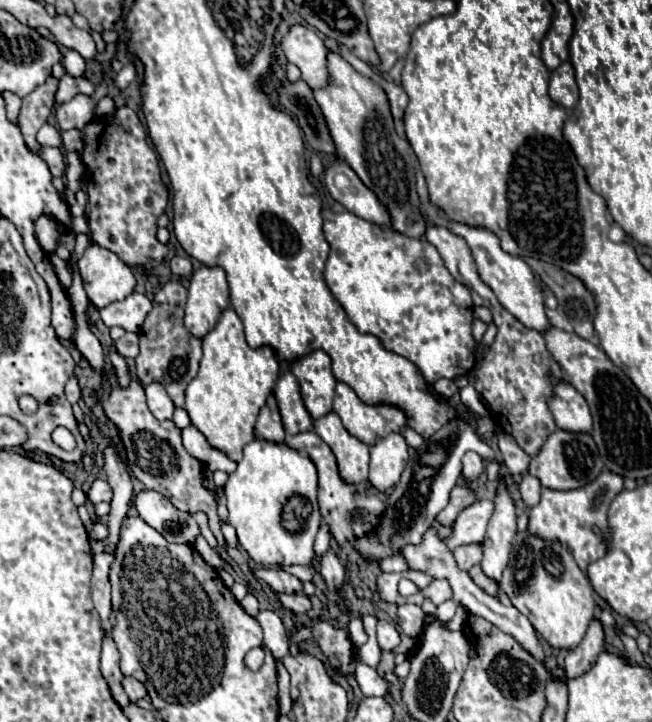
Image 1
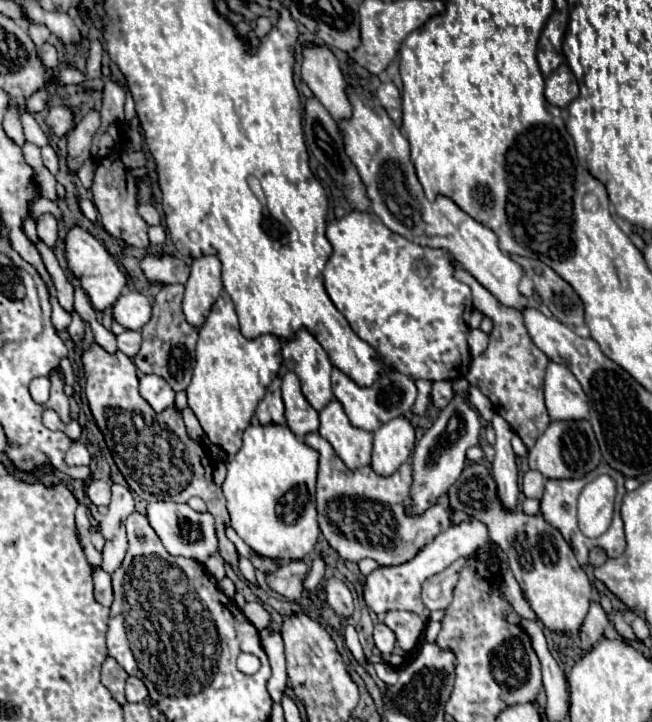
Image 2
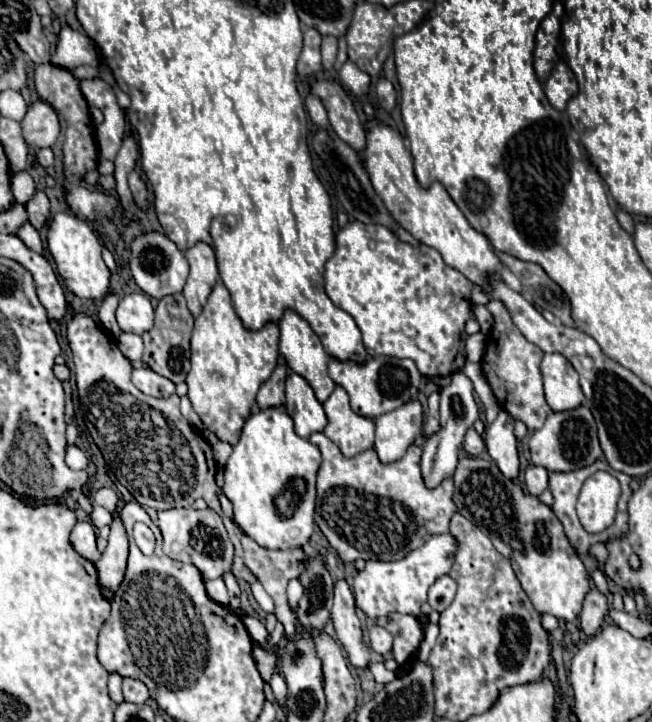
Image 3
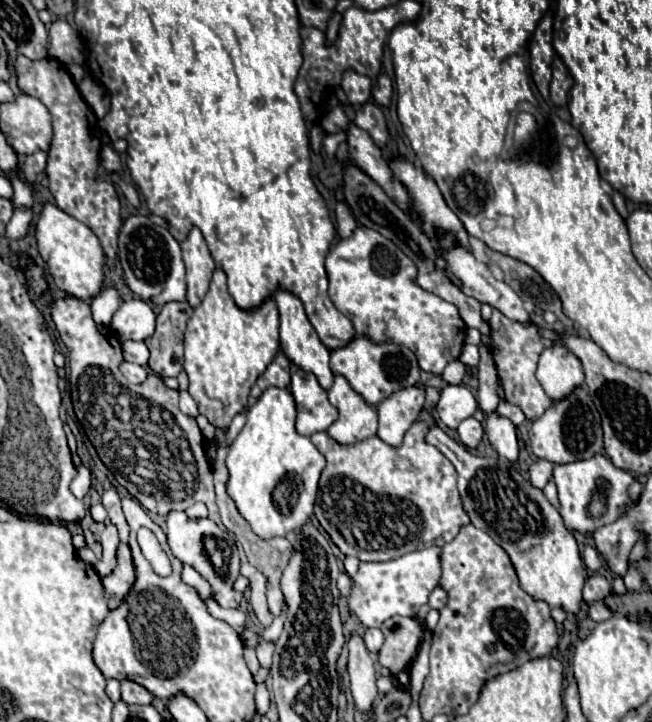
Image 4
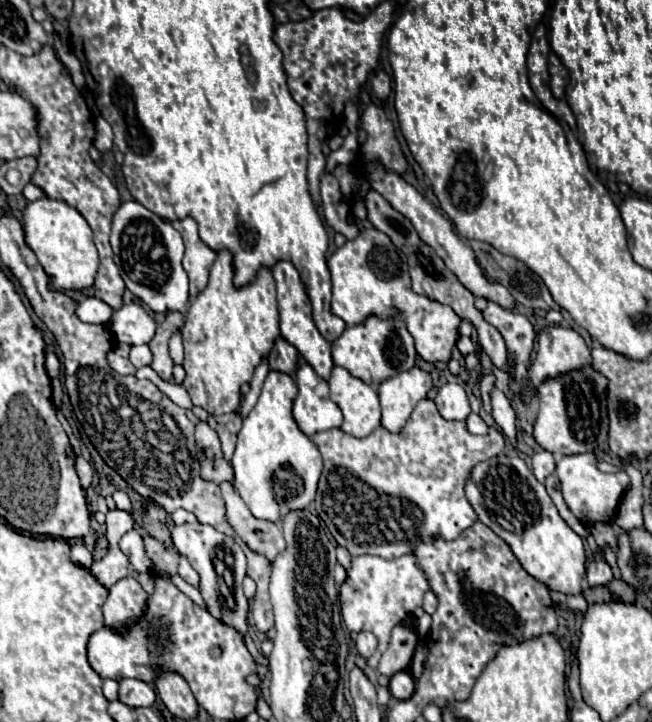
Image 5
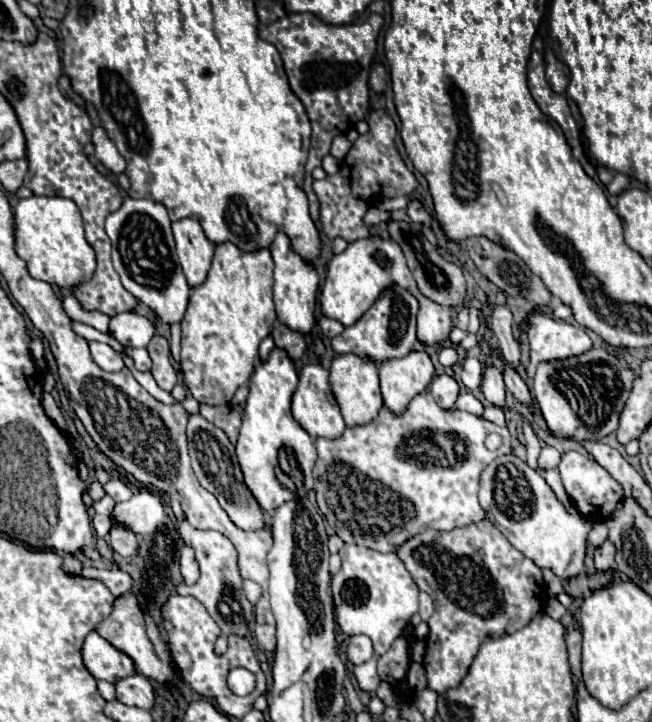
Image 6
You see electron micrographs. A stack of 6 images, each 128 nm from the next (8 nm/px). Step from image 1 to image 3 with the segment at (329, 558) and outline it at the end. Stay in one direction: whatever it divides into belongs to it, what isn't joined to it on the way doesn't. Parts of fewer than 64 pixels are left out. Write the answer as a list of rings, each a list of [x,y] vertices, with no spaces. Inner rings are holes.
[[[338,580],[334,586],[334,608],[332,608],[332,624],[336,634],[348,652],[350,664],[356,670],[368,670],[370,666],[370,650],[362,636],[362,626],[356,616],[354,596],[346,580]]]

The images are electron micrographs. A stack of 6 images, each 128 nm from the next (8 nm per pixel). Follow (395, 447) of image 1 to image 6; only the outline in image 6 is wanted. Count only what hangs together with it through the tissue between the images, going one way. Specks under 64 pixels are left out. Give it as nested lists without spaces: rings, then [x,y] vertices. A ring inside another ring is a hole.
[[[412,350],[400,360],[384,360],[378,370],[384,404],[394,414],[402,414],[408,402],[424,392],[434,376],[434,366],[426,350]]]

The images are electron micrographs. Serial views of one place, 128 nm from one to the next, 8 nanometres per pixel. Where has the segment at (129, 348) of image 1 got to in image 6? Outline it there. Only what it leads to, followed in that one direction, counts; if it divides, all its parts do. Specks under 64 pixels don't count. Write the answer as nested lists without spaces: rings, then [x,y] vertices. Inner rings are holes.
[[[134,348],[134,350],[130,350],[130,354],[132,354],[132,358],[134,358],[136,370],[142,370],[142,372],[148,372],[148,370],[150,370],[152,360],[150,360],[146,348]]]

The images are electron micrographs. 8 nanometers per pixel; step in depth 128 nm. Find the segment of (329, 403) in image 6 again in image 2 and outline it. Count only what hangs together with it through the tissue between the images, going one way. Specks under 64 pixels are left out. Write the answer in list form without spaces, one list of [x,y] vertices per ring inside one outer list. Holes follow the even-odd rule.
[[[286,372],[282,378],[282,400],[286,406],[286,424],[298,438],[304,438],[320,428],[318,412],[308,404],[294,372]]]

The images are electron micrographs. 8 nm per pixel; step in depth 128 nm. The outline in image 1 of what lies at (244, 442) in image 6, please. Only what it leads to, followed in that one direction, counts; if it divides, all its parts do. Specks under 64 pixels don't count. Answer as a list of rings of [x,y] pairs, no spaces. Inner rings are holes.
[[[254,438],[244,446],[244,458],[238,462],[234,474],[230,474],[224,494],[228,500],[228,522],[236,528],[240,546],[250,554],[250,558],[264,566],[280,566],[280,564],[310,564],[314,560],[314,538],[320,528],[320,512],[316,502],[316,466],[304,454],[288,444],[274,444],[262,438]]]

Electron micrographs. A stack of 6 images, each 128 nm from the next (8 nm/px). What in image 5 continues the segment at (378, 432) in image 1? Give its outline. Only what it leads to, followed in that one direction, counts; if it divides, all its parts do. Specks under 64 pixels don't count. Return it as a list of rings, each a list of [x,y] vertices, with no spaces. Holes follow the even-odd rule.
[[[370,314],[364,322],[348,326],[340,334],[340,338],[332,342],[332,360],[336,366],[344,366],[346,370],[350,370],[356,378],[378,386],[386,378],[412,368],[416,364],[416,348],[400,314],[392,314],[390,318]]]

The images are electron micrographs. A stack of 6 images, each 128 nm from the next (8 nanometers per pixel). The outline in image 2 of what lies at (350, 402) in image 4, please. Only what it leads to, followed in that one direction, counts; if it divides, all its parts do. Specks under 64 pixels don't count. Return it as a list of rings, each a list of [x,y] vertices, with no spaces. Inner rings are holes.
[[[336,398],[320,412],[318,432],[334,446],[336,454],[350,470],[370,464],[372,434],[368,430],[352,426],[344,412],[344,406]]]

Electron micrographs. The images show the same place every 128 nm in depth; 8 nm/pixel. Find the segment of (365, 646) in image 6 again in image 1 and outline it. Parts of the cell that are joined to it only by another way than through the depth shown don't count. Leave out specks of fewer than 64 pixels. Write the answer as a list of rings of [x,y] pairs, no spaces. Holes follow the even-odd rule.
[[[378,620],[378,644],[382,650],[396,650],[400,644],[400,634],[392,622]]]

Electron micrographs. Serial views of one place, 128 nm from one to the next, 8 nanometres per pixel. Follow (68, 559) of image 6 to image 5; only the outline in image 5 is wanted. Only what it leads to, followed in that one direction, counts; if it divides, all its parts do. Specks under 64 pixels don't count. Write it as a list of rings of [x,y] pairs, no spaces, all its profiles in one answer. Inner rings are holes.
[[[74,544],[72,550],[70,550],[70,558],[72,558],[74,564],[80,564],[84,568],[92,566],[92,554],[86,550],[84,544]]]

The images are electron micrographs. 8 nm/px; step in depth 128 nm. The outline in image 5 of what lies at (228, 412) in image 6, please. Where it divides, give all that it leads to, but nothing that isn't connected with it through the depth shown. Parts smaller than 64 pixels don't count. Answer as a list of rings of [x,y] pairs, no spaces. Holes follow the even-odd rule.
[[[230,412],[230,414],[220,414],[220,416],[208,416],[208,424],[218,432],[224,456],[230,460],[234,446],[236,446],[236,436],[242,428],[242,416],[240,412]]]

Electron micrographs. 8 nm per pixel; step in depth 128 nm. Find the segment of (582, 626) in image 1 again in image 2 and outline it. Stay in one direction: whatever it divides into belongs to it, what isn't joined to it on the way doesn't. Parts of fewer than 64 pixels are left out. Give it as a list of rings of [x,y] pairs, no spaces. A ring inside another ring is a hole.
[[[468,462],[464,472],[448,490],[452,510],[462,510],[468,516],[476,516],[486,528],[490,540],[508,556],[508,566],[518,580],[524,598],[530,608],[538,614],[544,628],[552,632],[568,632],[576,634],[590,606],[592,588],[586,572],[578,564],[568,542],[552,528],[544,516],[534,514],[528,516],[522,510],[508,512],[504,504],[500,504],[500,496],[496,492],[496,482],[484,464]]]

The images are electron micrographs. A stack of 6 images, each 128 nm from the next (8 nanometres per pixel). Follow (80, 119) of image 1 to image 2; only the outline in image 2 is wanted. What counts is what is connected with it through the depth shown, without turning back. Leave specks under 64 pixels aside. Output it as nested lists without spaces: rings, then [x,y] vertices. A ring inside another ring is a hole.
[[[52,106],[48,110],[48,116],[46,116],[46,126],[48,130],[54,134],[54,136],[64,136],[68,132],[68,128],[72,126],[72,118],[74,118],[74,112],[72,108],[64,108],[64,106]]]

